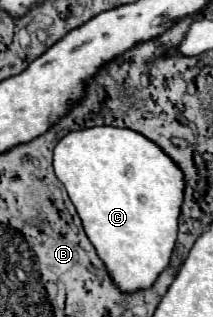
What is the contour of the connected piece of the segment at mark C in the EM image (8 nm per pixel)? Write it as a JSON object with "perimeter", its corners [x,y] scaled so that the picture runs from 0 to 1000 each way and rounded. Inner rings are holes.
{"perimeter":[[[427,401],[324,420],[258,464],[249,527],[390,697],[418,760],[502,836],[540,899],[606,924],[709,905],[784,842],[831,754],[831,691],[869,596],[850,533],[718,445],[615,407],[559,401]]]}

